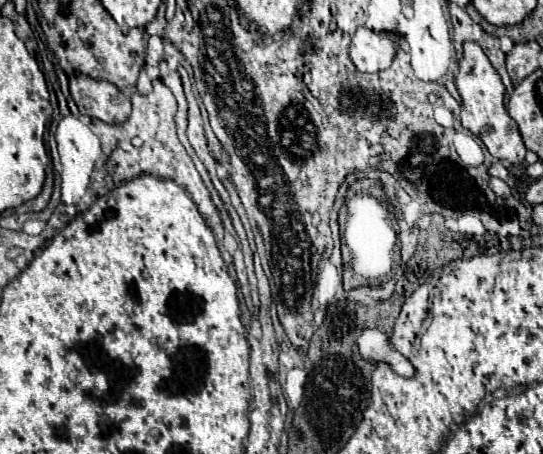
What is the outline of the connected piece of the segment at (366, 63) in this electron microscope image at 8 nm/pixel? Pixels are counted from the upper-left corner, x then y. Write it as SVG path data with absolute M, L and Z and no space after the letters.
M360 27L350 43L350 59L354 61L356 69L362 73L386 69L398 51L398 45L392 43L390 37L392 33L374 33Z

